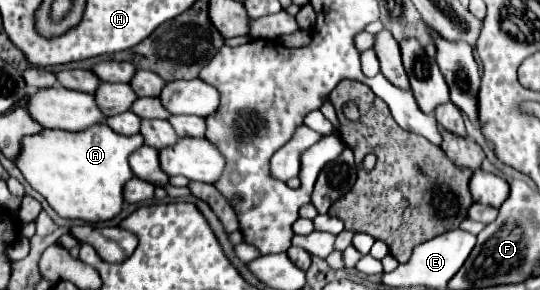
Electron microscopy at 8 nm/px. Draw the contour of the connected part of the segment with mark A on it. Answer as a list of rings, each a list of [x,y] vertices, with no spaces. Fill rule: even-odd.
[[[106,124],[76,134],[66,130],[42,130],[40,134],[22,140],[22,156],[18,156],[16,166],[26,182],[46,198],[58,216],[104,222],[122,212],[124,184],[132,178],[128,156],[140,146],[144,146],[140,134],[122,136]]]

